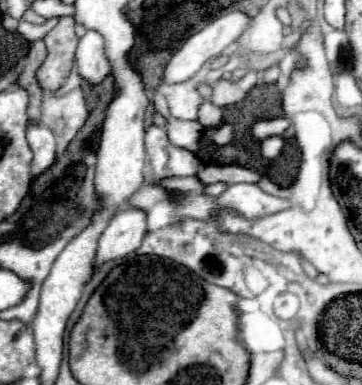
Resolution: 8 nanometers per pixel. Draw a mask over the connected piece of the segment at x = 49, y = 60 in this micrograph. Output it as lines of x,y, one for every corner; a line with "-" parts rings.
71,16
59,18
57,26
43,38
49,54
41,68
37,70
37,80
43,90
55,92
57,88
63,86
67,80
73,58
75,58
75,48
77,48
77,36
75,36
75,20

